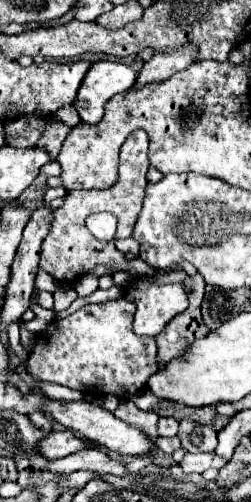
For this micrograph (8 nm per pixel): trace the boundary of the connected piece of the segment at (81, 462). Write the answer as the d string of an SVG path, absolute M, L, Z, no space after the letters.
M82 450L82 452L70 454L66 458L50 460L46 470L54 472L54 474L70 474L76 470L88 470L88 472L98 472L98 474L114 474L114 476L126 476L128 474L120 460L112 460L102 450Z

